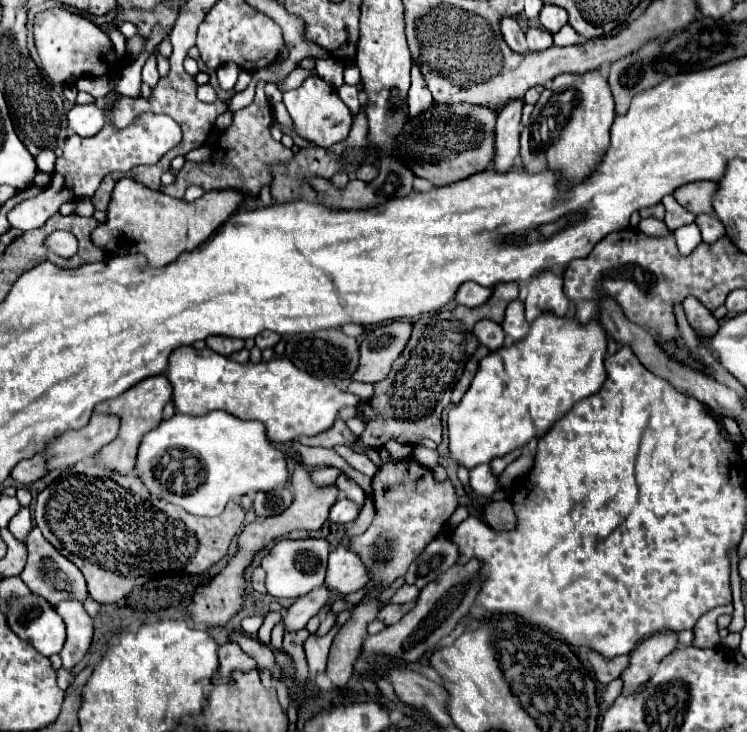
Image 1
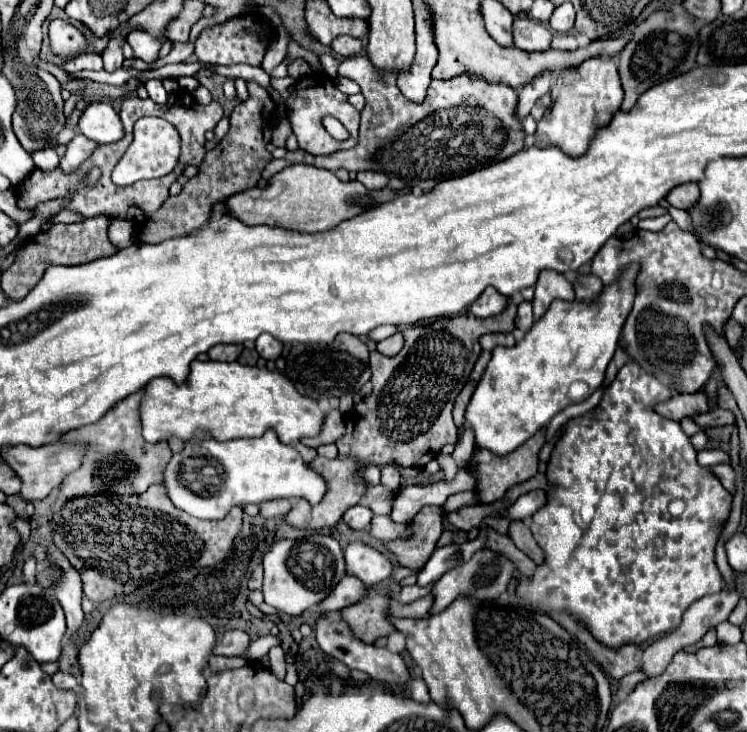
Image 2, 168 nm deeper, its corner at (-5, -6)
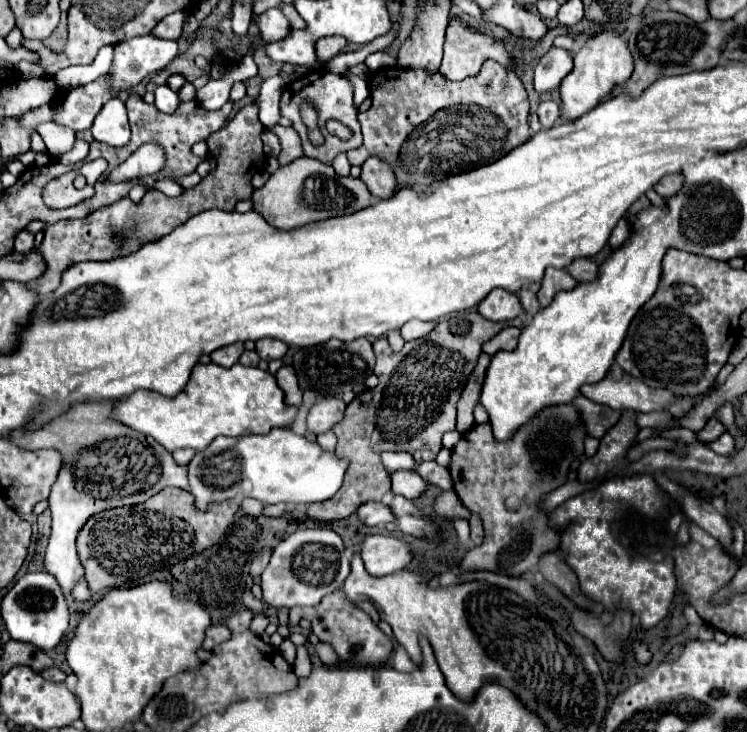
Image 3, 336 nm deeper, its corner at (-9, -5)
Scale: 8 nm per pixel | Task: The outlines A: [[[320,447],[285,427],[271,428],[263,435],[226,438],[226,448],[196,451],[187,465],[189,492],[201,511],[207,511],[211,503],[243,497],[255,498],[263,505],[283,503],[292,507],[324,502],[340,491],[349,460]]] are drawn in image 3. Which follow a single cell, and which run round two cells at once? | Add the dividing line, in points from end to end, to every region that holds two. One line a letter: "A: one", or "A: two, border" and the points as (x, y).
A: one

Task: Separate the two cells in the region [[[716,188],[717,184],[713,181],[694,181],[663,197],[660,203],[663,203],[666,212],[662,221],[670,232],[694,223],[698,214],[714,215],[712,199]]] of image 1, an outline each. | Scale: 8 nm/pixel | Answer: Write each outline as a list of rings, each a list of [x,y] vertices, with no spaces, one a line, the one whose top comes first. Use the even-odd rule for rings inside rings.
[[[694,181],[678,187],[672,195],[679,205],[693,214],[714,215],[712,199],[716,188],[717,184],[713,181]]]
[[[672,194],[663,197],[660,203],[663,203],[666,209],[662,221],[665,222],[670,232],[675,232],[679,227],[694,223],[697,219],[698,214],[693,214],[691,211],[687,211],[685,207],[679,205]]]

